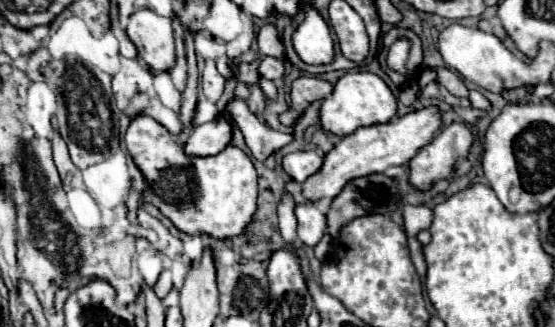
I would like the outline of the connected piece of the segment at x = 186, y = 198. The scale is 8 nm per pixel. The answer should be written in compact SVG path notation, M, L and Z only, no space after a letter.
M147 114L131 120L125 144L145 178L145 202L159 208L177 230L189 236L207 234L213 240L227 240L245 232L257 210L257 174L243 150L227 146L215 156L189 156L183 144Z

